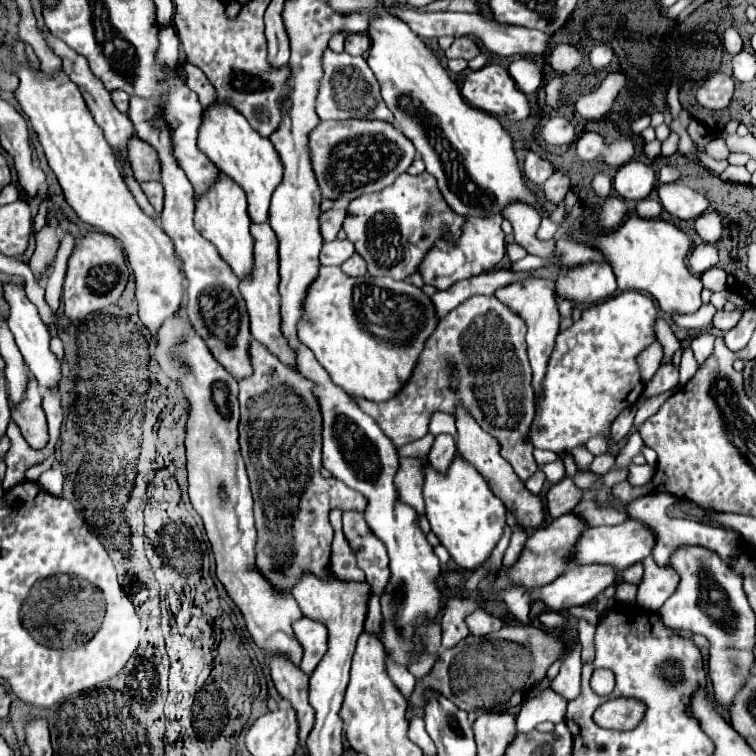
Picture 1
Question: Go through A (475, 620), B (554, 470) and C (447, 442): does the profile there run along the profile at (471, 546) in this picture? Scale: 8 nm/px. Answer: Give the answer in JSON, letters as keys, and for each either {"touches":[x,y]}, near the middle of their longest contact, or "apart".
{"A":"apart","B":"apart","C":{"touches":[439,470]}}

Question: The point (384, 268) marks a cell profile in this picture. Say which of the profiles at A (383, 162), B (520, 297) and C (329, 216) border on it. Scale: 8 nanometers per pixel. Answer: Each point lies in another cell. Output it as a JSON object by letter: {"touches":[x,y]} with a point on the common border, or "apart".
{"A":{"touches":[383,188]},"B":"apart","C":{"touches":[344,218]}}

